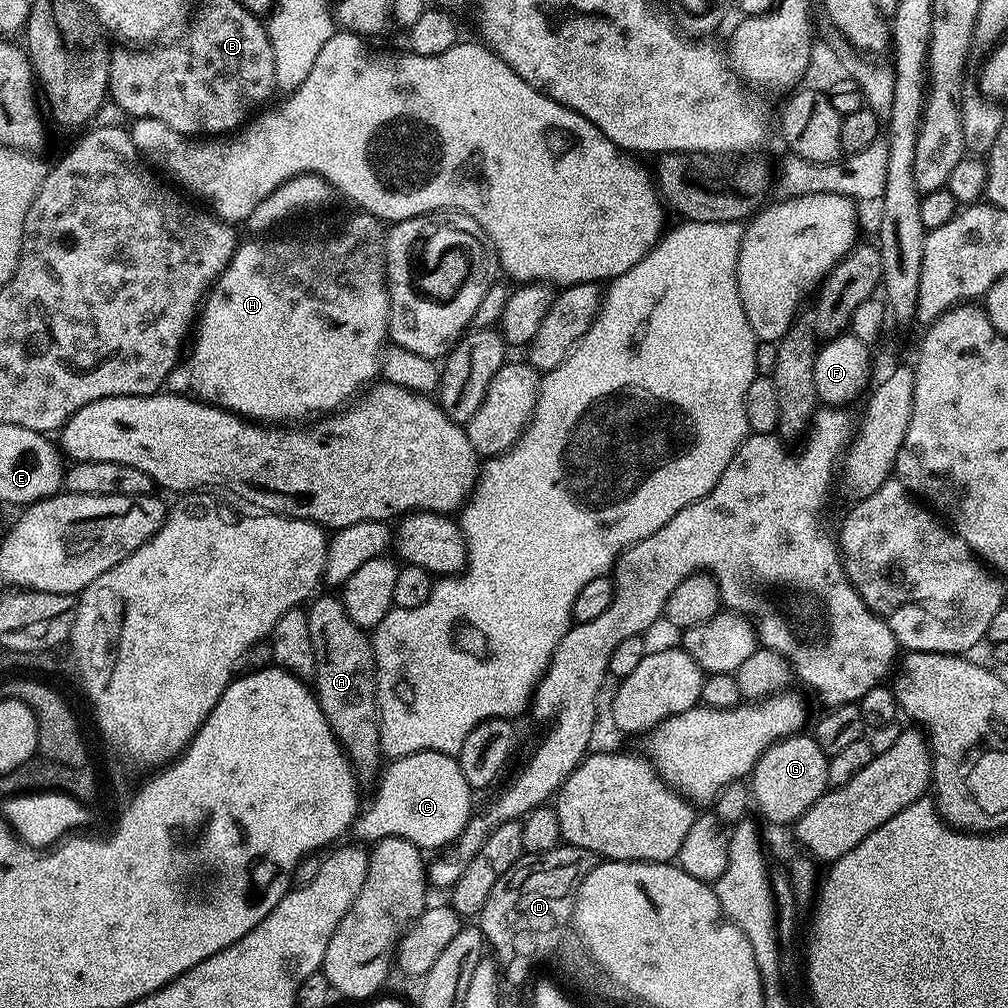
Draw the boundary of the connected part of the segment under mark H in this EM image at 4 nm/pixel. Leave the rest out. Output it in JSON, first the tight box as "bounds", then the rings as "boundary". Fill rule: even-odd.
{"bounds":[167,210,389,426],"boundary":[[[356,210],[353,213],[353,216],[346,217],[329,236],[284,236],[281,240],[250,238],[254,240],[248,240],[245,244],[243,241],[230,258],[226,270],[222,270],[222,274],[212,283],[212,288],[204,298],[198,313],[198,323],[194,328],[194,339],[190,344],[192,356],[185,355],[182,362],[168,375],[167,383],[171,391],[177,394],[191,394],[197,401],[215,404],[217,408],[225,408],[227,412],[235,412],[237,416],[265,426],[284,426],[289,422],[319,418],[345,407],[361,395],[381,375],[382,353],[389,339],[388,277],[384,271],[386,228],[368,212]]]}

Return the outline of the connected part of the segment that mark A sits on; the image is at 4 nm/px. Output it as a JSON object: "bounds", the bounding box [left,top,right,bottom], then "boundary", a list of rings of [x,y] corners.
{"bounds":[306,595,382,781],"boundary":[[[339,595],[319,596],[306,608],[316,655],[316,701],[322,706],[322,714],[326,714],[326,722],[330,722],[330,730],[340,739],[353,772],[361,781],[368,780],[382,768],[380,707],[376,704],[376,660],[372,657],[372,642],[369,633],[348,617]]]}

